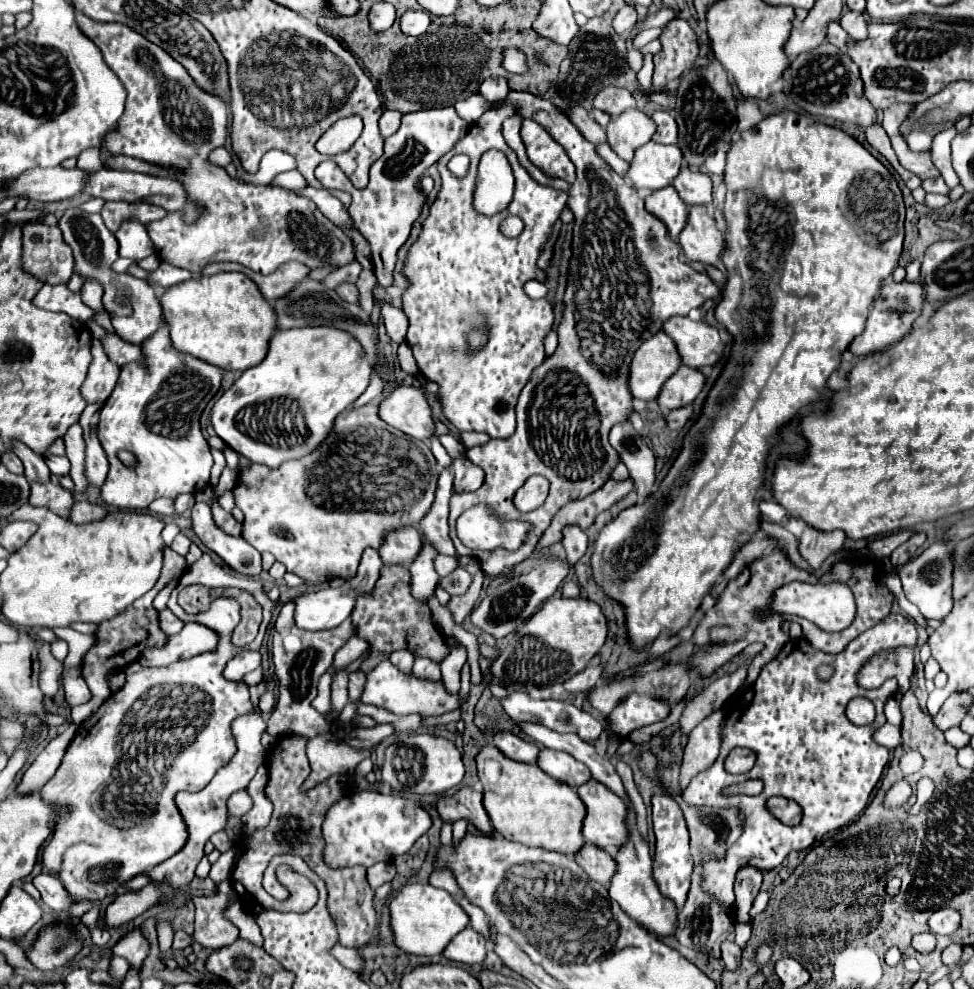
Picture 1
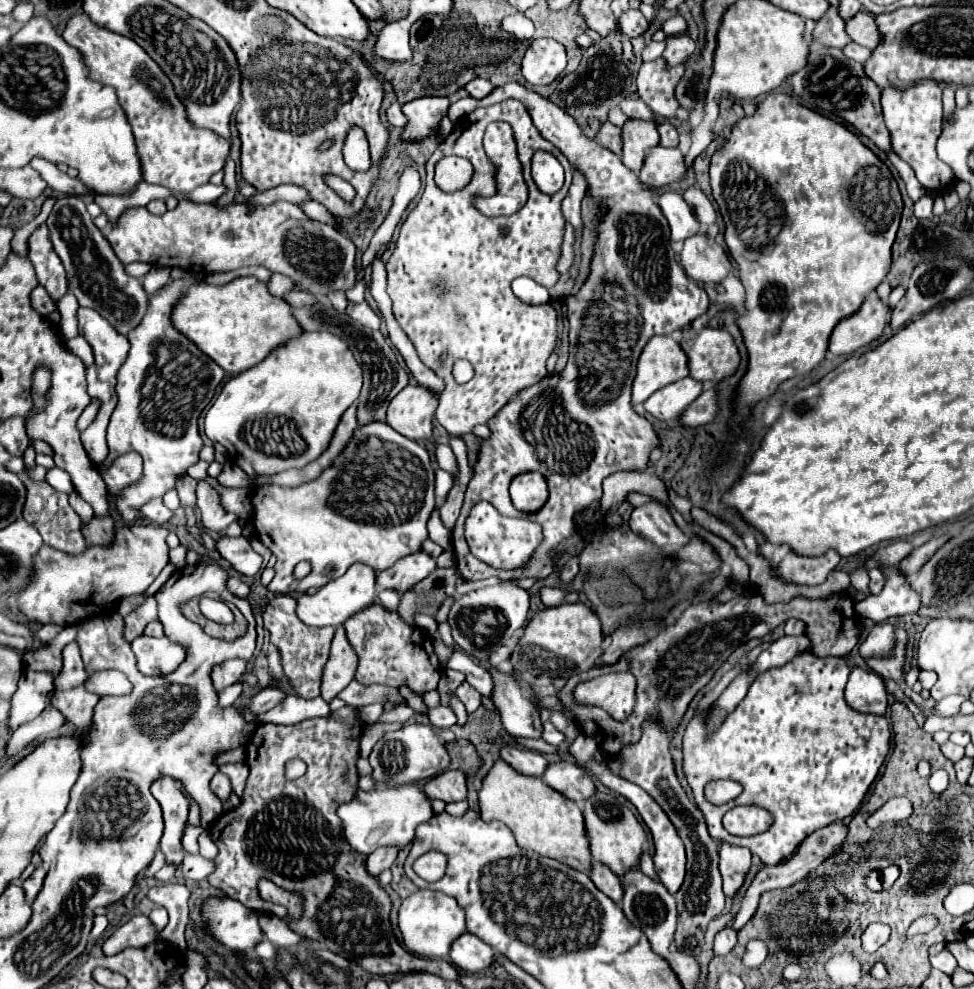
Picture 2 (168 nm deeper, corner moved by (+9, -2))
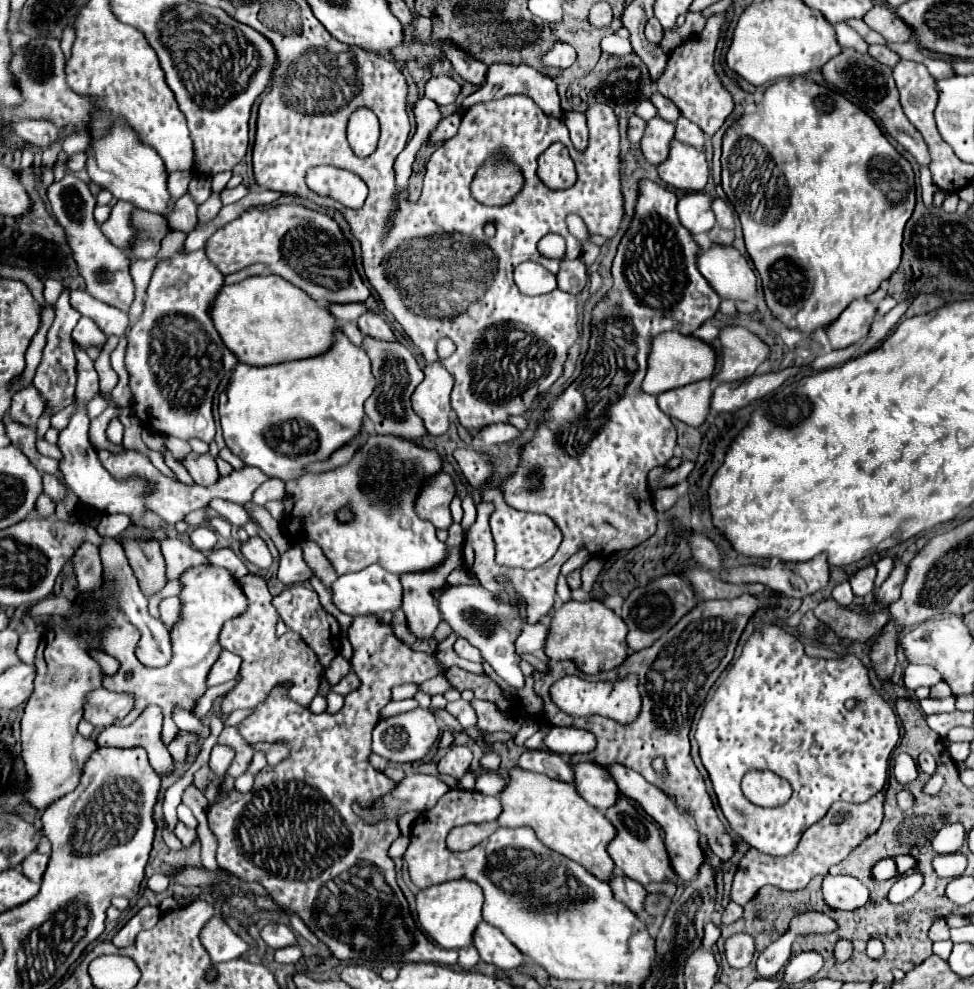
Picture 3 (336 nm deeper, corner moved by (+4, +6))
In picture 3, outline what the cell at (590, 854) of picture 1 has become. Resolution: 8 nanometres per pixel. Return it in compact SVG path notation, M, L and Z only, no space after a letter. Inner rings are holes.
M625 875L613 877L613 881L609 885L619 901L623 901L635 915L639 915L639 917L643 915L645 897L647 897L647 891L643 885L637 885L637 881L629 881L629 877L625 877Z

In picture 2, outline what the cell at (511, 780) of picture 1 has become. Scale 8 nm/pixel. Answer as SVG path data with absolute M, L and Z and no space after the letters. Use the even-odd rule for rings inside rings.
M496 761L482 779L480 797L480 817L484 821L502 821L514 833L522 849L548 855L552 859L564 861L574 869L588 873L592 867L592 857L588 853L588 841L584 837L584 817L580 805L556 793L548 787L542 777L528 777L516 773L506 761Z

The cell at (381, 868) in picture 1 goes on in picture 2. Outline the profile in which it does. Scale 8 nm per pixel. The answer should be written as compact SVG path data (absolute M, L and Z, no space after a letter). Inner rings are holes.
M378 847L366 859L368 873L372 873L372 877L378 877L382 871L386 871L386 869L392 867L396 855L398 855L398 849L396 847Z

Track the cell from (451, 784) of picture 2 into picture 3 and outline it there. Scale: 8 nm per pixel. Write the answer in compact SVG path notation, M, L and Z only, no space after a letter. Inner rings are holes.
M453 745L437 763L439 767L439 773L447 773L447 775L453 775L453 777L463 777L467 771L469 771L469 765L471 765L471 759L473 759L473 753L469 747L465 745Z

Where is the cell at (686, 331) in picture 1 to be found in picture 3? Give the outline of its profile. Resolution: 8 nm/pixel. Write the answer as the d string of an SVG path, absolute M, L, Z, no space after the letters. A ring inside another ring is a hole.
M739 325L723 327L715 341L715 349L721 353L719 373L713 375L713 379L719 383L743 381L751 377L769 357L769 345Z

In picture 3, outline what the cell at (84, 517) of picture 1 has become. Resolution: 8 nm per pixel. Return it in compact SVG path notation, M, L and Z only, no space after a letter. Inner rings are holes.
M125 539L123 547L145 597L159 593L167 585L165 559L159 543L155 539Z

